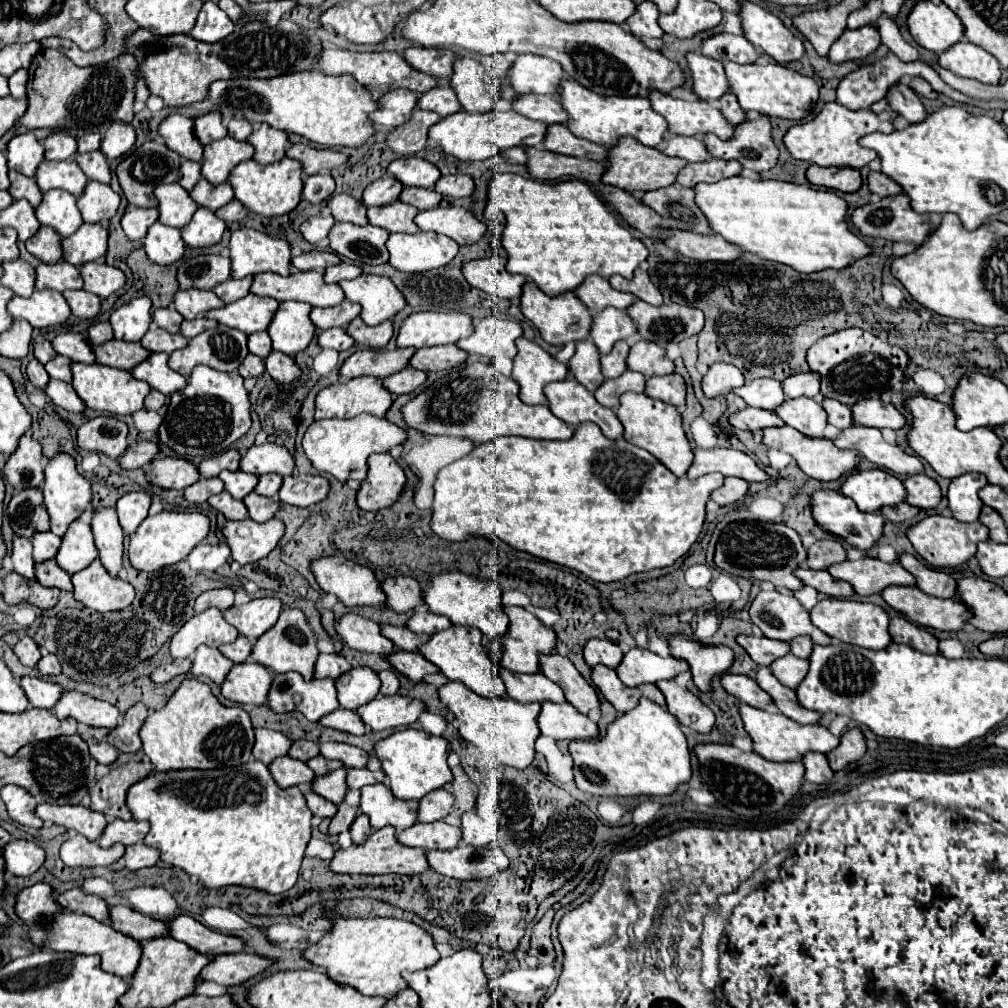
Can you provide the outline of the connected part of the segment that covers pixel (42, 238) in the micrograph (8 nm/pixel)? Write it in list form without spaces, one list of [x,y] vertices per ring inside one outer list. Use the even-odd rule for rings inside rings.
[[[40,227],[34,237],[26,241],[26,249],[42,263],[58,263],[62,259],[60,235],[50,227]]]

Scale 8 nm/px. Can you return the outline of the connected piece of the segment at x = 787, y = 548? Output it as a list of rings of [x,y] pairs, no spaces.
[[[736,521],[722,531],[716,545],[714,563],[730,575],[756,581],[770,581],[786,591],[798,591],[804,587],[804,583],[794,575],[794,569],[798,569],[806,561],[806,557],[808,553],[802,547],[800,535],[788,525],[764,521]]]

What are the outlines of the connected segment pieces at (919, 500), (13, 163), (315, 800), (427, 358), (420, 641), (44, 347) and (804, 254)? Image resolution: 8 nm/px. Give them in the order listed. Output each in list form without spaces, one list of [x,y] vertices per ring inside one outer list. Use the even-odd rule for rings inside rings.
[[[910,475],[904,481],[906,487],[906,503],[920,507],[920,509],[932,509],[942,501],[942,493],[940,487],[934,479],[926,477],[926,475]]]
[[[32,131],[14,135],[6,149],[8,169],[18,171],[26,177],[34,177],[38,165],[44,161],[44,147],[38,143]]]
[[[304,789],[304,799],[306,799],[308,809],[318,817],[332,817],[336,813],[336,805],[334,803],[326,801],[324,797],[320,797],[316,793],[310,793],[310,789]]]
[[[444,345],[444,347],[424,347],[414,353],[410,359],[410,367],[420,371],[442,371],[454,369],[464,365],[468,353],[462,351],[458,345]]]
[[[384,625],[382,633],[396,645],[396,649],[400,651],[418,651],[422,645],[428,643],[428,635],[416,635],[412,633],[408,627],[392,627],[392,625]]]
[[[44,341],[42,345],[34,345],[34,357],[42,363],[42,365],[46,365],[52,357],[56,357],[58,353],[52,349],[52,345],[48,343],[48,341]]]
[[[742,175],[716,183],[700,183],[694,191],[696,205],[714,233],[748,253],[784,263],[800,273],[828,267],[842,269],[854,263],[854,259],[870,253],[866,243],[846,227],[844,215],[848,205],[834,191]]]

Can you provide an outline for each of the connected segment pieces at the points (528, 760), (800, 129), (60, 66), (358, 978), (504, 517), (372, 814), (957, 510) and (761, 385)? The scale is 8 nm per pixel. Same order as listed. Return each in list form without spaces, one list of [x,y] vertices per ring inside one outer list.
[[[448,681],[438,689],[440,701],[454,713],[460,723],[460,735],[464,741],[472,743],[484,755],[494,757],[502,765],[514,769],[526,769],[534,761],[536,739],[540,737],[540,727],[536,717],[540,715],[540,703],[516,703],[510,697],[504,699],[488,699],[480,697],[474,691],[466,689],[458,681]]]
[[[834,101],[834,103],[826,103],[822,107],[822,111],[814,119],[790,127],[786,131],[786,135],[784,135],[784,145],[786,145],[786,149],[790,151],[790,155],[794,159],[804,159],[804,161],[816,163],[820,167],[852,167],[852,169],[862,169],[872,159],[876,159],[876,153],[870,151],[870,149],[860,147],[858,139],[868,135],[868,133],[874,133],[874,131],[892,133],[894,127],[892,127],[890,119],[878,117],[870,109],[850,111],[846,107],[840,107]]]
[[[44,49],[36,55],[36,67],[30,69],[26,85],[28,109],[18,119],[18,125],[28,129],[52,129],[52,131],[88,131],[102,123],[122,121],[130,123],[134,103],[134,69],[136,59],[132,55],[120,55],[104,65],[76,67],[68,57],[56,49]]]
[[[336,915],[334,919],[334,929],[320,943],[308,947],[304,957],[314,965],[324,967],[334,981],[352,985],[362,995],[380,995],[384,999],[396,997],[400,989],[408,987],[402,977],[404,971],[420,971],[440,959],[432,935],[414,923],[384,917],[342,919]]]
[[[580,423],[568,441],[540,441],[540,439],[528,439],[528,437],[500,437],[488,443],[478,445],[470,455],[446,465],[438,471],[436,483],[434,483],[434,505],[432,505],[432,531],[448,541],[462,541],[468,535],[486,535],[490,539],[498,539],[502,543],[508,543],[510,547],[518,551],[526,551],[538,559],[558,563],[570,569],[580,571],[582,575],[594,579],[594,581],[622,581],[632,573],[644,573],[660,567],[674,565],[676,559],[680,559],[684,553],[690,551],[690,547],[698,541],[704,519],[706,519],[706,501],[710,499],[710,493],[718,489],[724,483],[724,475],[720,473],[708,473],[702,475],[696,481],[690,481],[688,477],[676,477],[668,467],[664,467],[654,455],[648,451],[628,443],[626,439],[608,439],[604,433],[600,433],[600,427],[596,423]]]
[[[376,783],[362,789],[360,809],[370,817],[374,829],[392,825],[394,829],[402,831],[416,823],[418,801],[396,799],[384,783]]]
[[[966,473],[952,479],[946,497],[948,507],[958,521],[978,521],[980,509],[984,507],[978,497],[978,491],[984,485],[988,485],[988,479],[984,479],[980,473]]]
[[[754,379],[746,385],[734,389],[736,395],[740,395],[750,407],[758,409],[776,409],[786,401],[782,383],[776,379]]]

